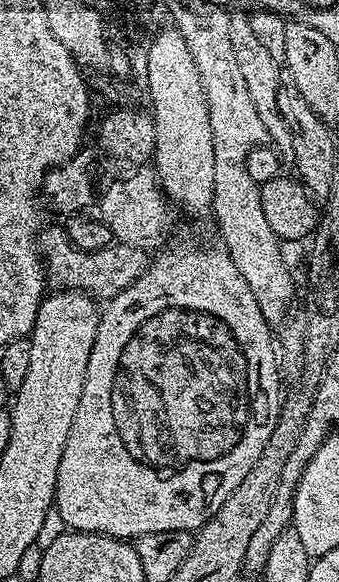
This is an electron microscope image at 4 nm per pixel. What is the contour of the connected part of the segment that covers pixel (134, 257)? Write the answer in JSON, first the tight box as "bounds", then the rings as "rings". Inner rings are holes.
{"bounds":[41,228,150,299],"rings":[[[66,228],[51,229],[42,234],[41,253],[45,258],[45,273],[60,290],[78,289],[96,299],[115,297],[125,287],[137,283],[150,268],[150,256],[144,249],[112,243],[101,247],[101,251],[81,251],[69,239]]]}

